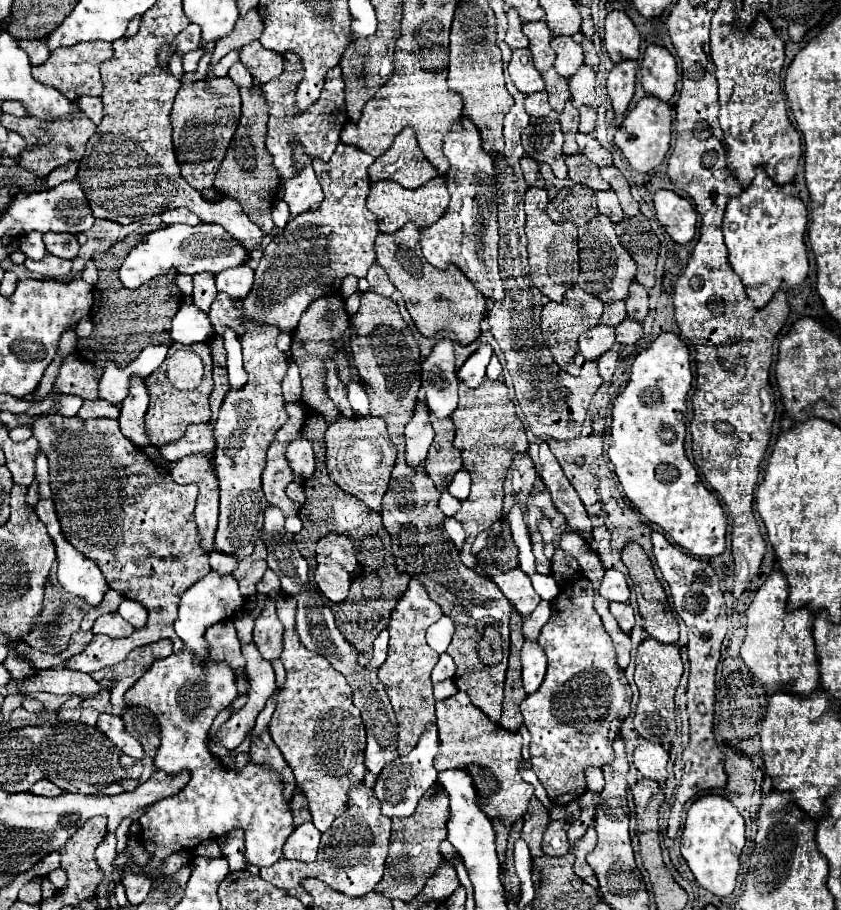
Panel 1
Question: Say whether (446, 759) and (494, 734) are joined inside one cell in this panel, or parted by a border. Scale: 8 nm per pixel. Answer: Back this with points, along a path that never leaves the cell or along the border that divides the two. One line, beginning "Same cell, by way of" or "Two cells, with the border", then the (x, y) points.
Same cell, by way of (449, 765), (461, 752)

